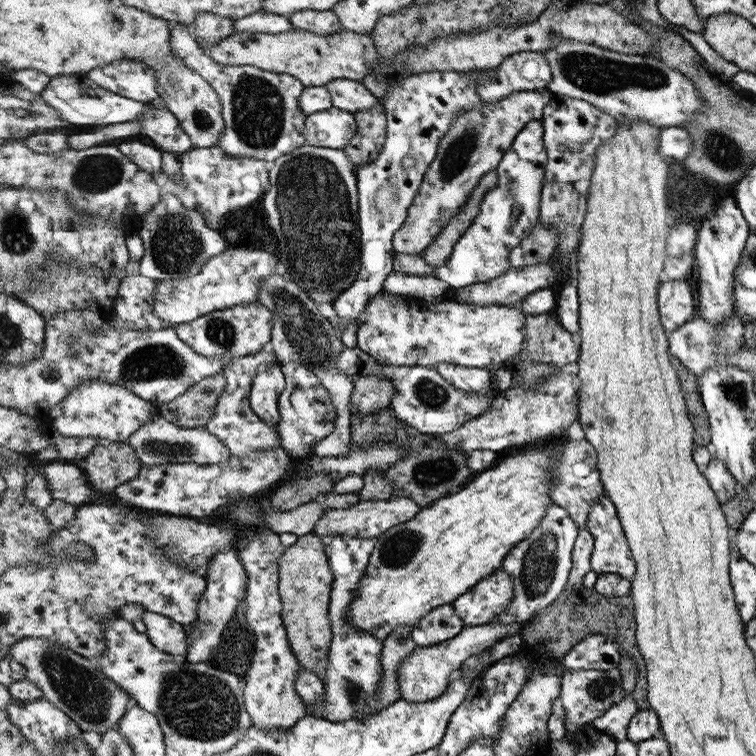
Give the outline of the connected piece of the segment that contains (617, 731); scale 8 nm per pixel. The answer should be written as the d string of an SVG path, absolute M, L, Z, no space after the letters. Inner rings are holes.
M632 693L622 701L612 705L602 717L590 723L596 730L604 730L613 738L621 742L627 740L627 728L632 721L632 716L638 712L638 703Z

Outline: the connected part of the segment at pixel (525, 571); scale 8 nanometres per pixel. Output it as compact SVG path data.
M552 503L531 537L520 541L507 554L500 569L506 570L511 575L512 582L515 582L515 597L512 597L512 604L496 614L496 617L492 617L488 624L512 624L531 620L536 612L550 606L560 594L563 594L574 565L571 555L574 553L575 540L579 538L579 532L579 526L568 510Z

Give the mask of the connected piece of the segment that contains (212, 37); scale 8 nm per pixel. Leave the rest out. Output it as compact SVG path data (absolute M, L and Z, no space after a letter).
M210 13L196 16L192 22L192 34L201 42L201 46L207 52L207 46L211 46L234 33L234 19L222 15L212 15Z

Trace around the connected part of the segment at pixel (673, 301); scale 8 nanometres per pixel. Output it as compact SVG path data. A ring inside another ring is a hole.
M686 280L669 281L661 285L658 291L658 305L668 333L687 325L688 320L695 320L696 304Z

